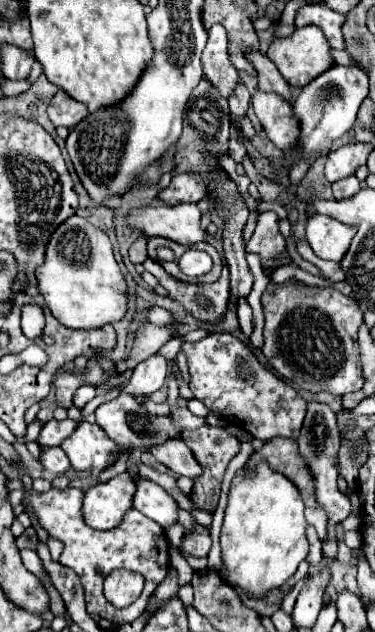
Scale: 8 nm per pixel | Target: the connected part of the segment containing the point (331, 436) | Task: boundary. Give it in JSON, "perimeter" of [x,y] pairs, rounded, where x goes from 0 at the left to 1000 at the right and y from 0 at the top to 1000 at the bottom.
{"perimeter":[[[824,636],[819,646],[819,658],[808,668],[808,680],[797,690],[797,715],[813,725],[813,731],[824,734],[835,753],[840,753],[840,769],[845,769],[845,794],[851,804],[872,807],[877,813],[877,826],[872,826],[872,854],[861,858],[861,880],[867,883],[893,883],[899,877],[899,854],[893,854],[893,835],[904,832],[909,823],[920,823],[936,813],[936,794],[931,788],[920,788],[899,769],[899,715],[904,715],[904,703],[909,703],[909,690],[904,690],[904,677],[899,677],[899,655],[856,636]]]}

